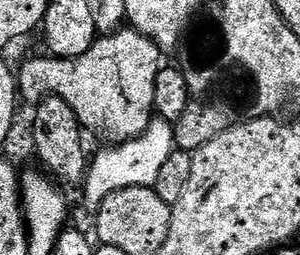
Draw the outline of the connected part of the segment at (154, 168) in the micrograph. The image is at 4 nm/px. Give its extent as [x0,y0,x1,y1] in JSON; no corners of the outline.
[82,118,176,210]

